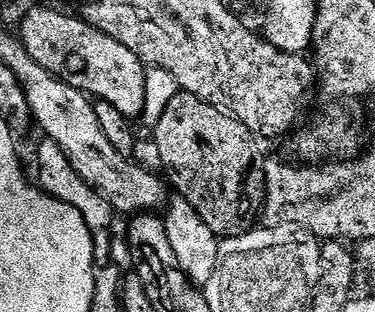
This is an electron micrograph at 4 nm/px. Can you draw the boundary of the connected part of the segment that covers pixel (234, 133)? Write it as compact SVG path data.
M179 91L168 103L164 115L160 115L160 123L152 127L154 145L158 148L158 157L164 168L170 172L168 181L177 192L204 219L204 223L219 239L239 237L250 232L259 224L262 204L266 202L266 163L267 154L262 154L259 138L255 137L244 123L235 117L221 113L216 107L204 103L196 95Z

